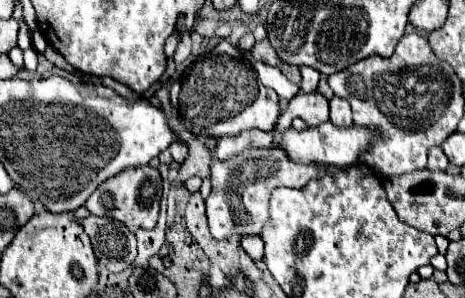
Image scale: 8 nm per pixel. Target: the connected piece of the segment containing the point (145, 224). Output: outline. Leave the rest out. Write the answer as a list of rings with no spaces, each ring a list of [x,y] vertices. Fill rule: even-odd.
[[[149,164],[139,168],[125,168],[117,176],[105,180],[85,202],[87,210],[95,216],[109,216],[113,220],[123,222],[131,232],[139,228],[153,228],[157,224],[161,200],[161,174]]]

